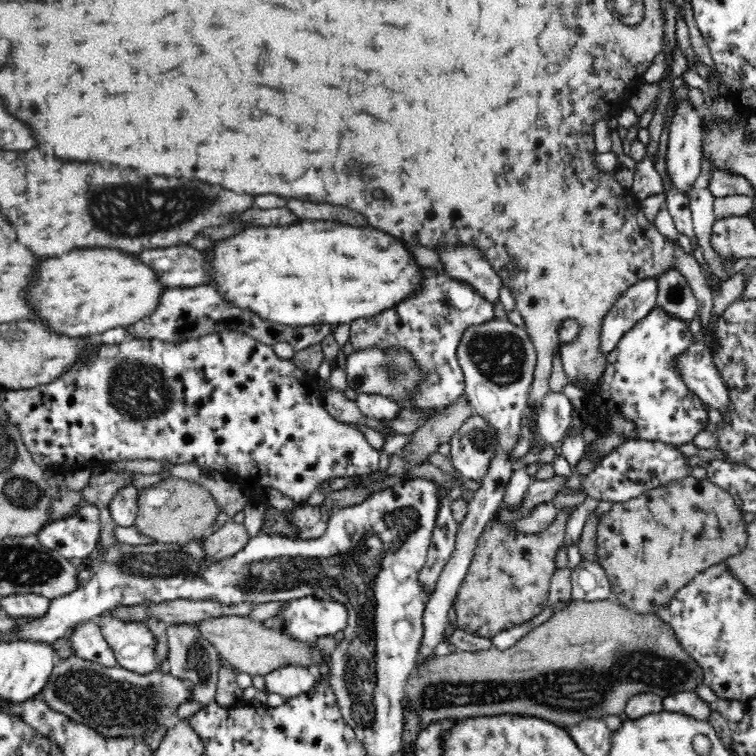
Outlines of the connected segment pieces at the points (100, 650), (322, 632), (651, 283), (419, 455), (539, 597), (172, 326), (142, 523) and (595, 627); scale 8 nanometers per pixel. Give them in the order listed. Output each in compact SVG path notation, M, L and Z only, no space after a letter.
M92 620L88 624L80 624L78 628L72 630L72 634L68 638L72 640L72 644L76 648L76 656L80 660L104 664L108 668L116 666L116 656L114 656L110 644L106 642L96 620Z
M318 596L292 600L278 612L284 620L282 630L300 640L308 640L310 644L316 640L330 642L336 632L346 630L348 614L350 610L346 604L336 600L320 600Z
M650 276L638 280L608 312L600 336L602 350L610 354L618 342L630 332L648 312L652 312L658 306L658 278L660 276Z
M460 396L458 402L454 402L442 416L436 416L426 426L418 428L412 434L412 440L408 446L402 448L398 456L402 456L408 464L418 466L428 460L430 454L438 454L440 444L450 444L452 436L460 430L460 426L474 414L470 402L466 396Z
M562 508L544 532L520 534L504 524L488 522L476 540L474 558L470 570L454 600L458 614L458 630L466 630L474 636L494 638L502 630L510 630L540 616L548 604L548 592L556 574L556 554L568 532L568 520L576 508Z
M202 284L198 288L176 288L176 290L166 288L166 290L162 290L160 296L158 296L156 308L148 316L124 326L128 330L128 334L132 334L132 338L158 338L164 342L180 342L180 340L192 340L192 338L200 338L204 334L216 334L216 332L244 332L268 346L276 344L276 342L288 342L288 344L292 344L292 348L296 352L306 346L320 344L330 332L334 334L330 324L290 328L290 326L282 326L276 322L268 322L254 312L244 312L240 308L232 308L232 304L224 304L224 300L220 300L220 296L214 292L214 288L210 284Z
M168 478L152 488L140 490L136 528L142 534L158 540L158 544L186 546L192 542L200 542L204 532L218 522L220 512L222 508L218 508L216 498L208 490L204 490L200 484L190 482L190 480Z
M570 600L570 604L552 614L548 620L544 620L542 624L534 626L530 632L526 632L514 646L500 650L496 646L488 648L486 652L452 652L446 656L434 656L434 658L424 658L424 660L416 660L412 666L412 672L404 684L404 694L402 694L402 704L404 704L404 712L406 716L412 714L416 716L416 736L420 732L424 732L428 726L432 724L440 724L444 720L464 720L464 718L476 718L476 716L496 716L496 714L524 714L524 716L538 716L544 720L550 720L552 724L558 724L562 728L576 728L578 724L582 724L584 720L606 720L610 716L618 716L620 712L626 712L628 700L632 700L634 696L640 694L656 694L656 696L674 696L676 692L694 692L696 688L702 686L700 680L702 672L700 668L686 656L686 652L682 650L682 646L678 644L672 628L668 624L664 624L654 612L636 612L634 608L628 608L622 602L614 602L614 600Z

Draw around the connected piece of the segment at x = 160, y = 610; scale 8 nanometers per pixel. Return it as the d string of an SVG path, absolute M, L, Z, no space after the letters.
M212 596L212 598L204 598L204 600L184 600L184 598L170 600L170 602L156 604L154 608L144 608L142 604L130 606L130 608L122 606L122 608L114 608L112 612L116 612L120 618L136 618L140 622L144 622L146 616L152 614L154 618L160 618L170 626L170 624L178 624L178 622L200 624L208 618L230 618L230 616L248 618L248 614L254 608L256 608L256 602L222 604Z

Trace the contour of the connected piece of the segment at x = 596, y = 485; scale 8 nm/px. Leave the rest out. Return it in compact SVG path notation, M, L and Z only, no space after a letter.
M626 440L622 446L614 448L600 464L596 472L582 478L582 488L588 496L596 500L606 500L614 504L622 504L628 500L634 500L638 496L644 496L644 492L650 492L658 486L664 486L672 480L680 480L682 476L690 474L688 458L676 448L662 442L646 442L646 440Z

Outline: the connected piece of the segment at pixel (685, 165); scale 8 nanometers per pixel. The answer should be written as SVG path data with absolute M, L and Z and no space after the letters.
M686 100L678 104L676 108L676 116L670 124L670 142L668 142L668 154L666 154L666 172L672 180L672 190L678 192L688 192L694 188L696 180L702 174L702 164L704 164L704 156L702 156L702 118L700 112L688 104Z

